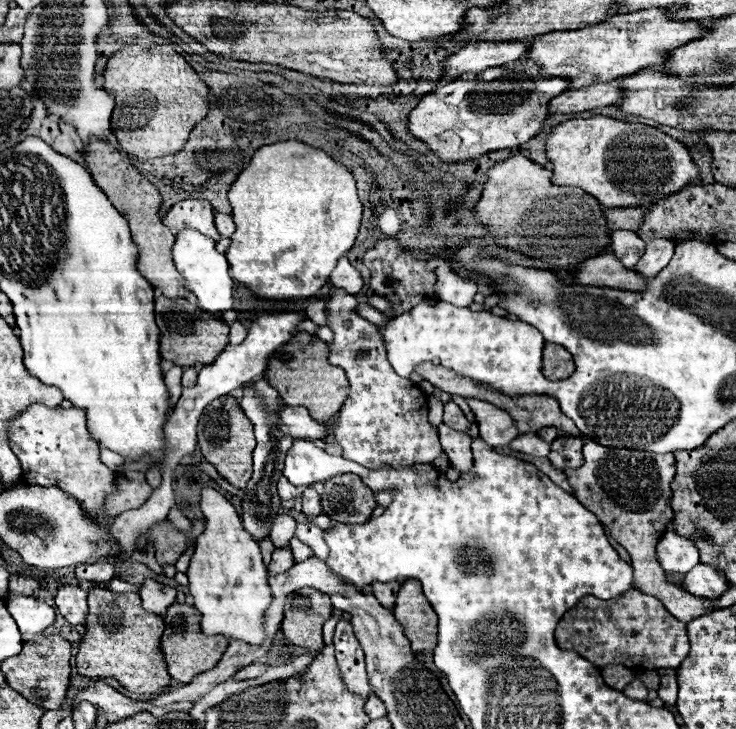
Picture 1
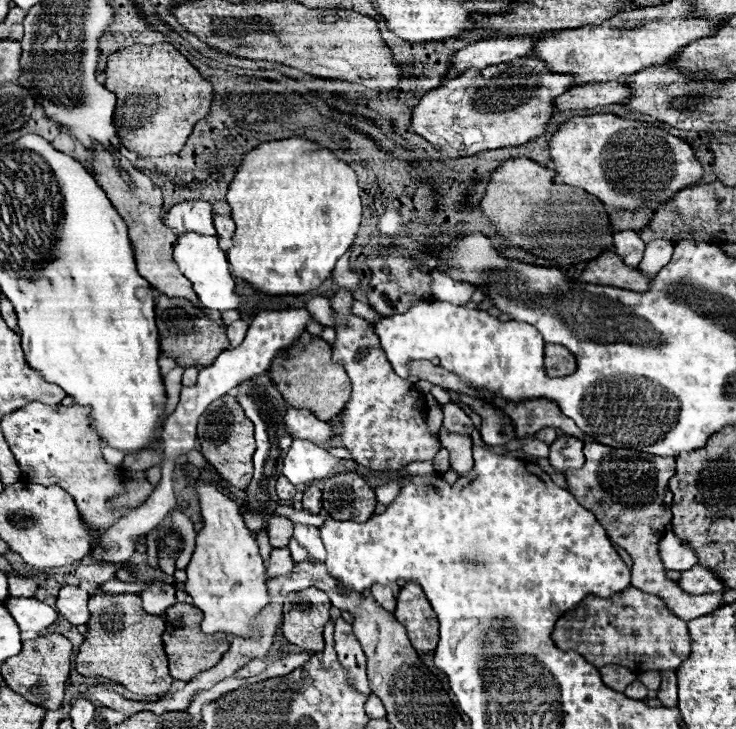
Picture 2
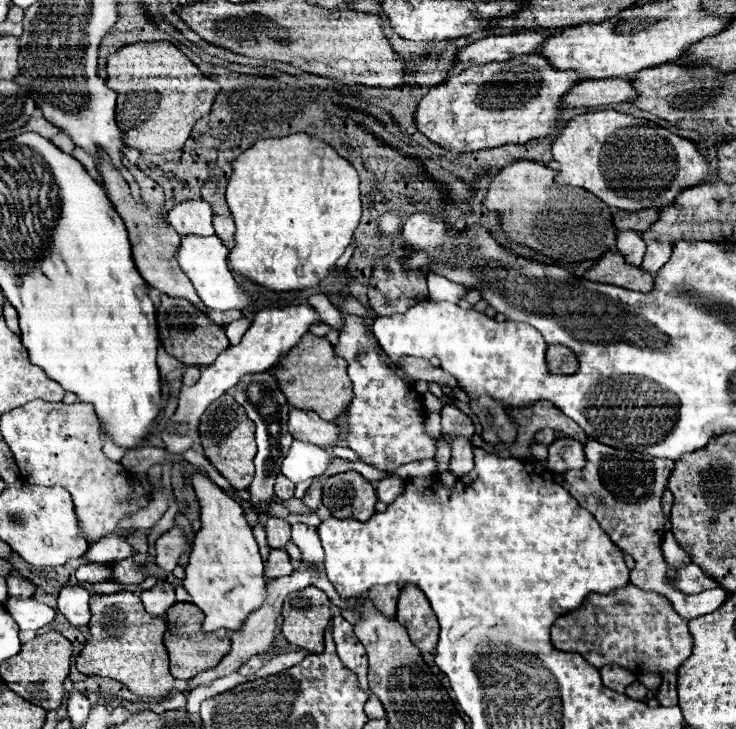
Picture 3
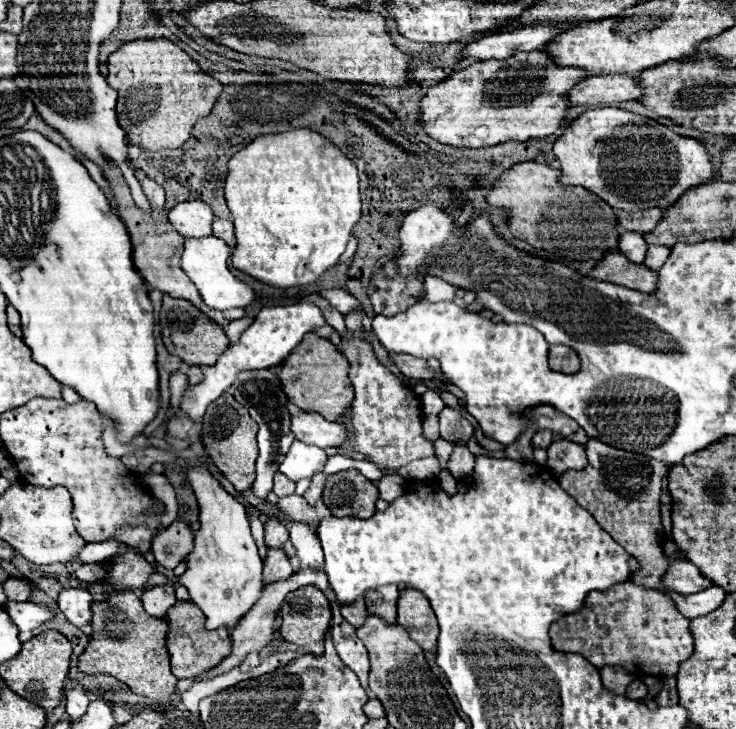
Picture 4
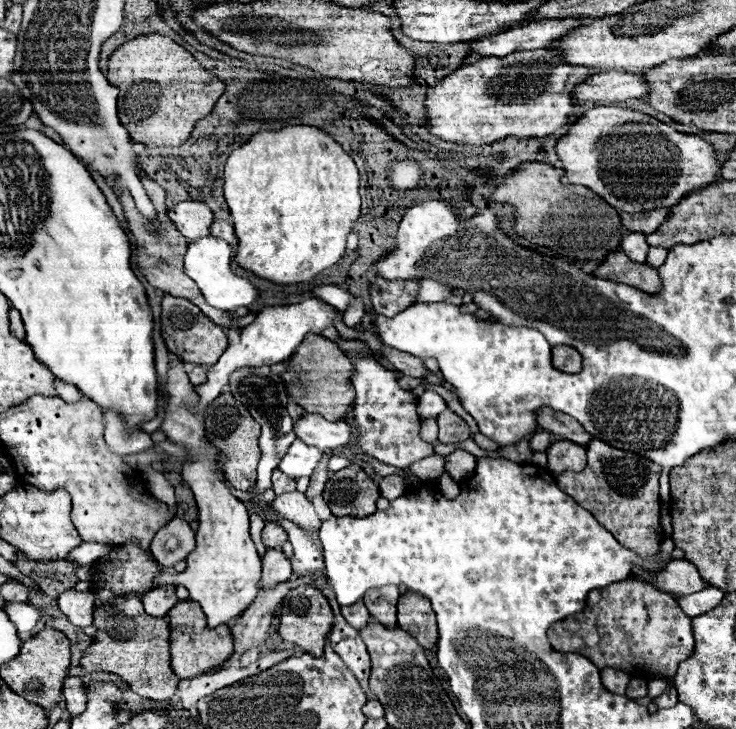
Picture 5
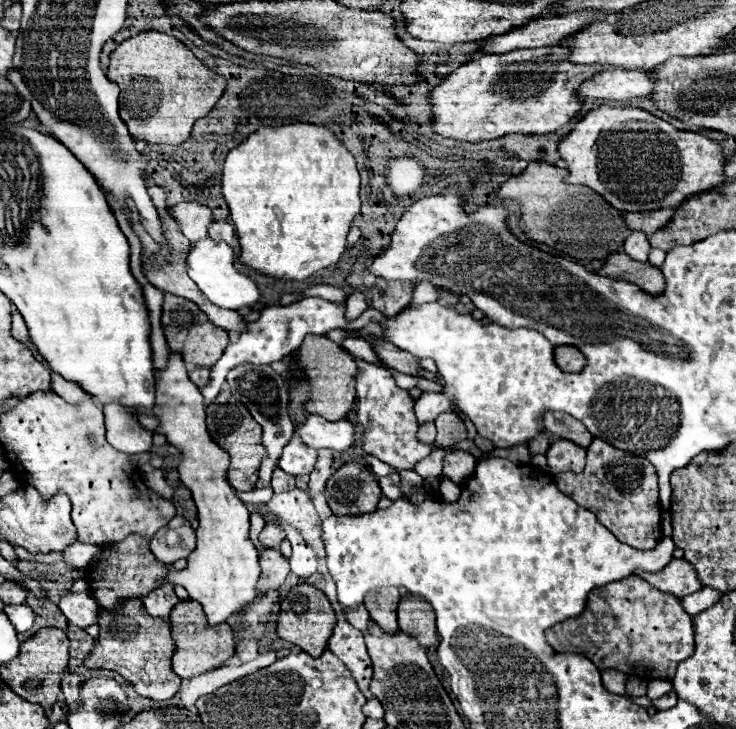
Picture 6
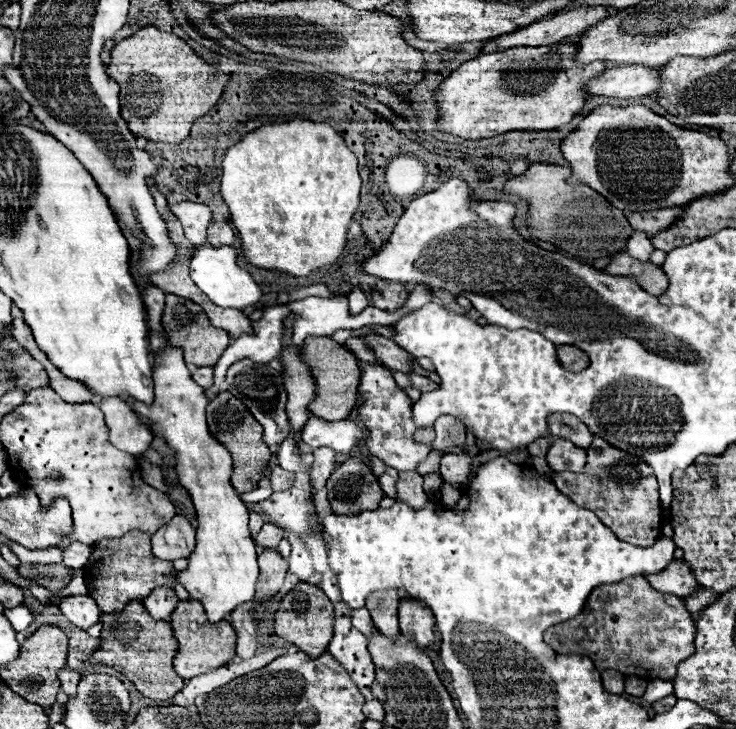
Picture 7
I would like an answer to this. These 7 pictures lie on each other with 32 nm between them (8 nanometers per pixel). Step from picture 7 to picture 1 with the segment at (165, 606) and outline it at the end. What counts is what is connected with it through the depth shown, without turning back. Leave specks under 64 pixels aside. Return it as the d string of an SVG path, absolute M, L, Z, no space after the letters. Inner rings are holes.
M146 580L142 584L140 598L142 598L142 608L144 610L164 616L168 606L172 606L176 602L176 590L172 586L160 584L156 580Z

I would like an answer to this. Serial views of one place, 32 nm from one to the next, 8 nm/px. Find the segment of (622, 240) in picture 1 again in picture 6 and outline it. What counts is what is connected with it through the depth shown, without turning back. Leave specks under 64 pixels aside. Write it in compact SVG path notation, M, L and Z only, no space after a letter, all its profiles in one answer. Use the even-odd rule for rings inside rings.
M632 232L628 238L626 238L626 244L624 244L624 252L638 260L638 262L648 262L648 254L650 254L652 246L646 238L644 232Z

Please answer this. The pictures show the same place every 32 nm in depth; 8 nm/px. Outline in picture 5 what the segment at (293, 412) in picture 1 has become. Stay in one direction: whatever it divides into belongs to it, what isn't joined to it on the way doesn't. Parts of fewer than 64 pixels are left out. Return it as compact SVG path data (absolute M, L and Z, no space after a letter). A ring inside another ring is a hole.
M304 414L294 422L296 436L308 446L320 450L342 450L352 442L352 428L348 422L328 422L318 414Z

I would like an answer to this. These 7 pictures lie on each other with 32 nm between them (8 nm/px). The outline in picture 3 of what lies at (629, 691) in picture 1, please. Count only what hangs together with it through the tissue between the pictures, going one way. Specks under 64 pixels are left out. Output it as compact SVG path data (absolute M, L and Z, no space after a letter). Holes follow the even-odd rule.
M632 682L628 688L626 688L626 696L628 698L634 698L634 700L642 700L642 698L646 698L646 694L648 694L648 688L642 684L642 682Z

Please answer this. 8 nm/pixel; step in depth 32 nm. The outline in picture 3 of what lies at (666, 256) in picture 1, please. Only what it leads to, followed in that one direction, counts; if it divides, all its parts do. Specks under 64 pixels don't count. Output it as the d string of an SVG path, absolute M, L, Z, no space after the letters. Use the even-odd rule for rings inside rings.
M648 244L644 262L640 266L646 268L648 272L656 274L666 264L666 260L670 258L670 254L672 254L672 246L670 244Z

